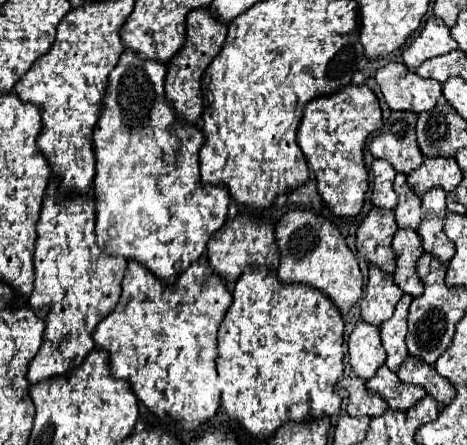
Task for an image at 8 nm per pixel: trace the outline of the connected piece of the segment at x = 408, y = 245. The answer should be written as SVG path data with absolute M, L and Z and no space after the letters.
M397 229L393 237L393 249L397 255L397 269L393 273L393 279L399 285L399 289L403 293L409 293L411 297L419 297L423 293L423 285L415 275L415 263L423 253L421 243L423 241L419 239L419 233L411 229Z

